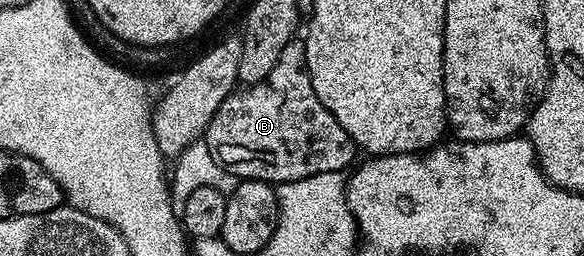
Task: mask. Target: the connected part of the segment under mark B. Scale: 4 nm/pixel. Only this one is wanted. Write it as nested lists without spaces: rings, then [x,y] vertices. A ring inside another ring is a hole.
[[[295,37],[291,39],[288,45],[284,45],[284,49],[276,61],[276,65],[272,65],[272,73],[268,73],[268,77],[264,81],[243,86],[241,89],[235,90],[220,104],[218,111],[212,117],[212,121],[206,127],[204,136],[204,141],[208,145],[212,157],[225,171],[238,176],[239,180],[260,179],[263,183],[277,185],[279,183],[287,183],[288,181],[300,181],[304,177],[312,177],[316,173],[332,173],[333,171],[345,172],[347,170],[346,166],[353,161],[354,154],[356,154],[354,142],[352,141],[352,137],[346,135],[346,131],[340,125],[340,121],[336,121],[336,117],[332,117],[329,109],[322,104],[320,97],[316,97],[316,89],[312,89],[312,77],[308,73],[306,44],[301,38]]]

